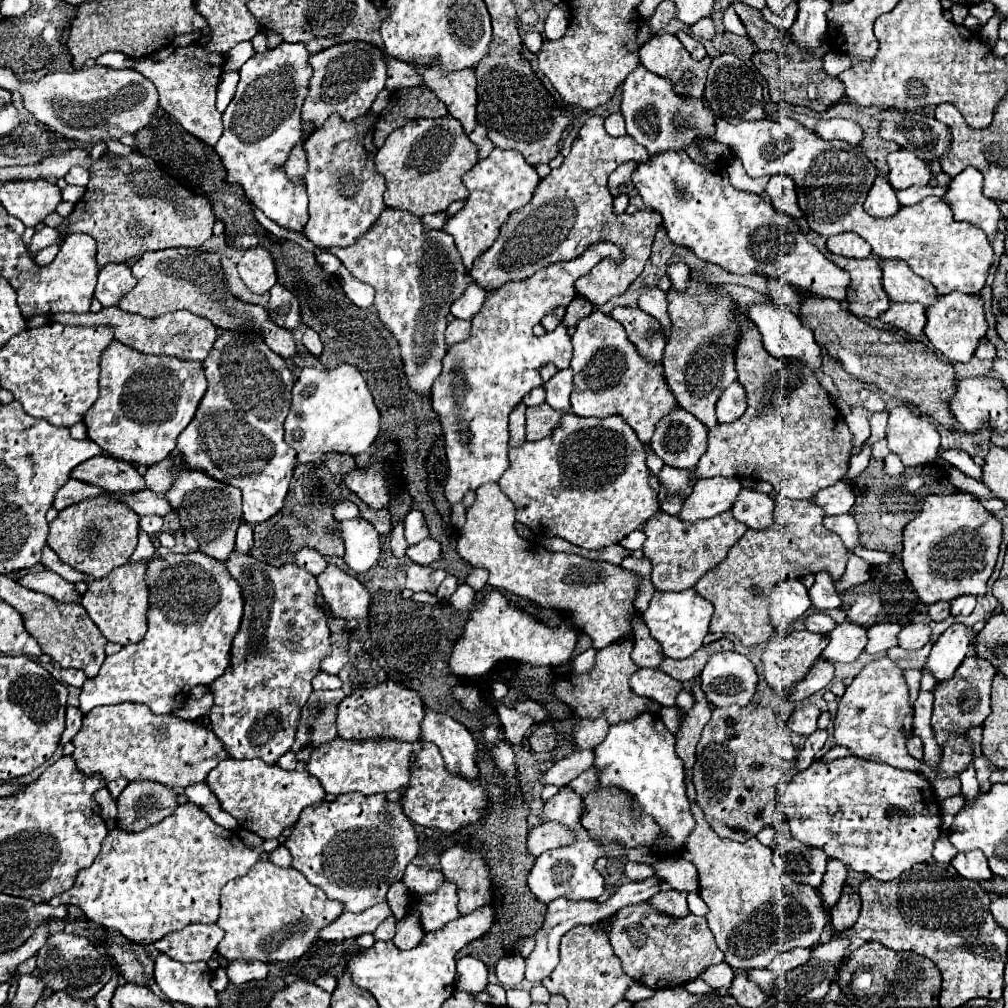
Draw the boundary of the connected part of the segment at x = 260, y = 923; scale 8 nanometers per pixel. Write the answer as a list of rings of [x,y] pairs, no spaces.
[[[256,862],[246,876],[230,880],[220,894],[220,918],[218,926],[226,932],[218,944],[218,954],[226,960],[262,960],[262,962],[290,962],[298,960],[318,938],[322,926],[328,926],[342,914],[340,902],[328,900],[326,894],[310,884],[302,872],[294,868],[280,868],[272,862]]]

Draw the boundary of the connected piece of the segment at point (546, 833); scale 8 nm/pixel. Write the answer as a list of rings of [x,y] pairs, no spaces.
[[[542,822],[534,826],[528,834],[528,850],[532,856],[540,856],[542,852],[558,846],[568,846],[574,842],[574,830],[568,826],[560,826],[560,822]]]

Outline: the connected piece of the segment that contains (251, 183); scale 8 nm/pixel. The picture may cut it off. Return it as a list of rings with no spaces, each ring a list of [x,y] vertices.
[[[282,42],[278,48],[254,54],[240,68],[240,82],[222,120],[224,134],[216,144],[216,154],[228,172],[228,182],[244,188],[246,198],[280,228],[304,234],[308,222],[306,186],[292,182],[282,166],[290,150],[302,140],[302,102],[308,94],[312,66],[302,44]]]

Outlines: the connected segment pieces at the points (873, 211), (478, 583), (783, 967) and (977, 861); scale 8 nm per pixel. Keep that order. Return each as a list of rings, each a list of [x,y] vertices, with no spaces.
[[[878,176],[874,180],[874,186],[864,202],[864,210],[874,218],[888,218],[900,210],[896,190],[890,186],[890,182],[884,176]]]
[[[474,568],[472,570],[472,574],[468,576],[468,584],[476,590],[476,592],[482,592],[484,588],[486,588],[486,580],[488,580],[488,574],[486,574],[486,570],[482,570],[482,568]]]
[[[794,948],[794,950],[788,950],[788,952],[778,954],[778,956],[770,962],[768,970],[776,970],[776,972],[784,974],[784,972],[794,970],[796,966],[804,964],[808,958],[810,958],[810,950],[806,950],[806,948]]]
[[[970,850],[970,852],[956,854],[956,858],[952,860],[952,866],[966,880],[982,882],[982,880],[990,880],[992,878],[988,862],[986,862],[986,856],[980,850]]]

